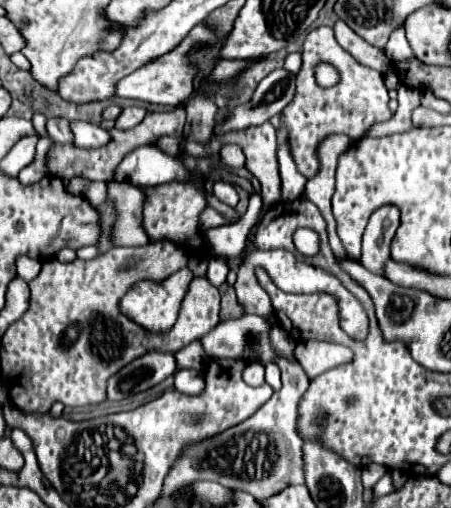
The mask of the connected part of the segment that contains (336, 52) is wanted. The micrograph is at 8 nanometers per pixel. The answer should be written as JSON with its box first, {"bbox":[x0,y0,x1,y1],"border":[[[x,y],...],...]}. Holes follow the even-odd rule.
{"bbox":[281,27,393,177],"border":[[[331,27],[313,29],[303,45],[303,67],[297,75],[297,97],[281,115],[281,127],[287,129],[287,139],[291,153],[295,157],[297,169],[307,177],[319,173],[317,149],[329,135],[347,135],[351,139],[363,137],[363,133],[377,121],[389,121],[393,111],[389,109],[389,95],[385,83],[381,83],[381,73],[359,65],[341,45],[337,43]],[[319,63],[329,63],[339,73],[339,83],[333,87],[319,87],[315,81],[315,67]]]}

